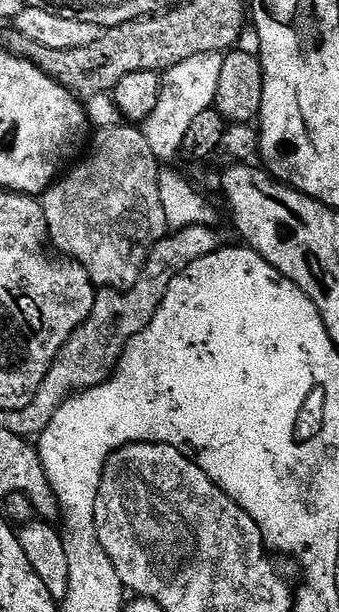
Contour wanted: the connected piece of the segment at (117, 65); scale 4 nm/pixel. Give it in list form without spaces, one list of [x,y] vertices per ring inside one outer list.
[[[134,20],[108,28],[101,38],[97,38],[97,42],[89,46],[77,46],[77,50],[49,50],[49,46],[33,42],[29,45],[29,51],[31,64],[67,88],[76,98],[99,96],[102,92],[111,94],[123,78],[143,71],[143,23]]]

